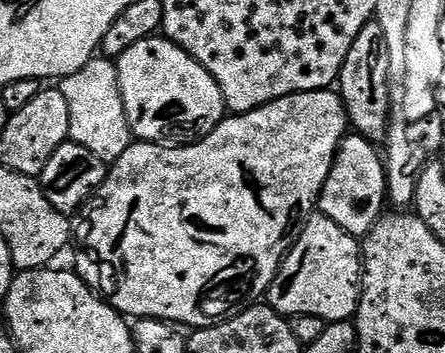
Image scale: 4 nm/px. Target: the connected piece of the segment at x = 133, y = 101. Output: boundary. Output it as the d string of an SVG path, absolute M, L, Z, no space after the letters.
M165 35L140 39L140 43L128 47L124 55L116 58L118 66L118 90L124 103L124 115L128 119L131 134L138 141L165 142L171 137L174 143L193 143L206 137L227 116L226 100L212 75L192 55L188 55Z

